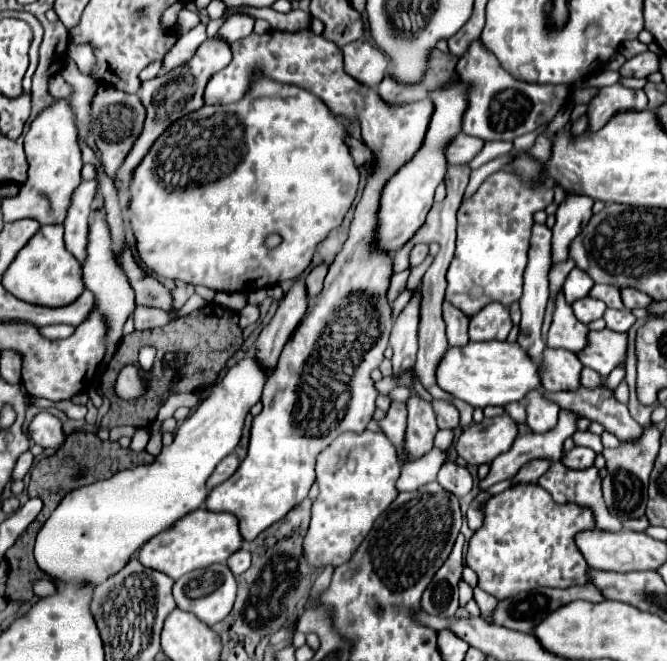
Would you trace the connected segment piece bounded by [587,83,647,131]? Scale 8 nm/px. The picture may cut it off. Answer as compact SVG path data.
M619 83L599 89L587 109L587 131L597 131L617 115L619 111L643 111L647 109L647 95L643 89L627 89Z

